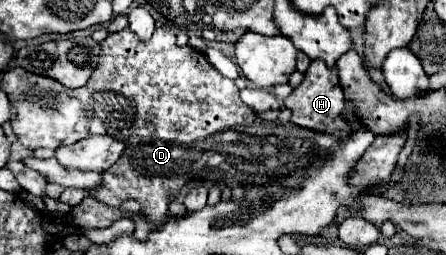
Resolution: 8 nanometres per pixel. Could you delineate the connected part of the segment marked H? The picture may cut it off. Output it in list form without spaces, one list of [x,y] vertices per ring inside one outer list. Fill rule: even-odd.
[[[314,59],[304,73],[304,81],[284,99],[284,107],[292,109],[292,121],[300,127],[308,127],[314,131],[324,131],[324,133],[334,133],[340,137],[350,135],[350,127],[342,119],[344,111],[344,93],[338,81],[338,71],[336,67],[328,67],[324,61]]]

